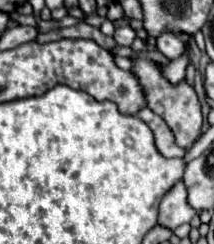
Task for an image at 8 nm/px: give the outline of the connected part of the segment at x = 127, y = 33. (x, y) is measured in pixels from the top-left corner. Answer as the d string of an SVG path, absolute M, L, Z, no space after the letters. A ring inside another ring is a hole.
M125 25L125 27L119 27L119 29L115 29L115 41L117 41L117 45L125 45L125 47L131 47L133 45L133 41L135 41L135 37L137 37L137 33L129 27L129 25Z

